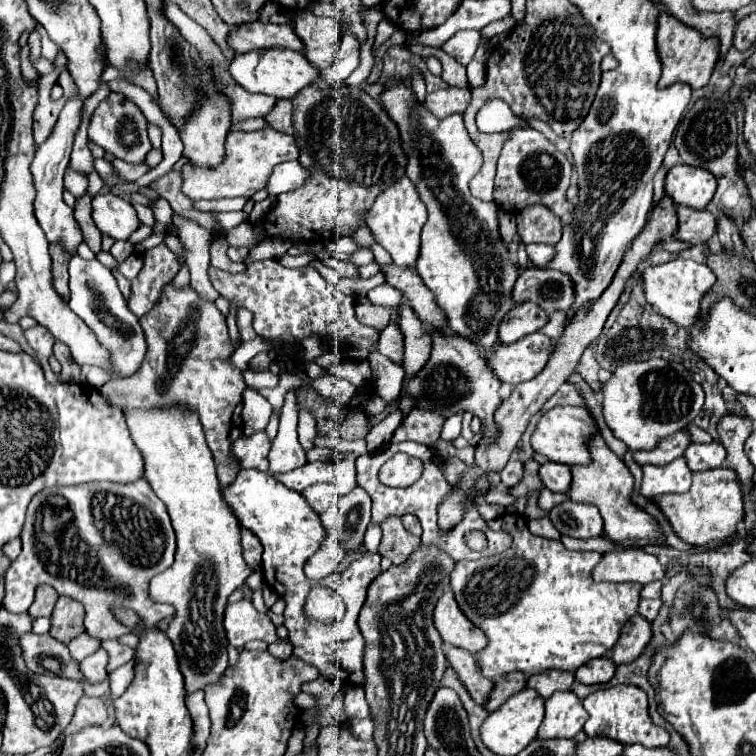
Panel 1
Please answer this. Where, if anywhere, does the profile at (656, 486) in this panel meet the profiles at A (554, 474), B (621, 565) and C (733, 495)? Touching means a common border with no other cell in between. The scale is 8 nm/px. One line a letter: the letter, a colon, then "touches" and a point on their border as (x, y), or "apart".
A: apart
B: apart
C: touches (677, 492)

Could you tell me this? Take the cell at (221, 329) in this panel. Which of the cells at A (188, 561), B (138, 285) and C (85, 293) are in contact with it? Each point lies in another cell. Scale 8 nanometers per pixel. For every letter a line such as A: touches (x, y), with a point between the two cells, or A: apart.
A: touches (200, 423)
B: touches (157, 299)
C: touches (144, 354)

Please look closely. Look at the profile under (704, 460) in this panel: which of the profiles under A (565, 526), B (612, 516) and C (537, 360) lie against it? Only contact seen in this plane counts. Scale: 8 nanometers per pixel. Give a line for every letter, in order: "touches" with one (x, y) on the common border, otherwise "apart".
A: apart
B: apart
C: apart

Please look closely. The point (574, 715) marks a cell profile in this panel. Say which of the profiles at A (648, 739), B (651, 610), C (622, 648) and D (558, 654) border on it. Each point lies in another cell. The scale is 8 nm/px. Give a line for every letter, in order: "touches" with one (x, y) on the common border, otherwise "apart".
A: touches (586, 713)
B: apart
C: apart
D: apart

